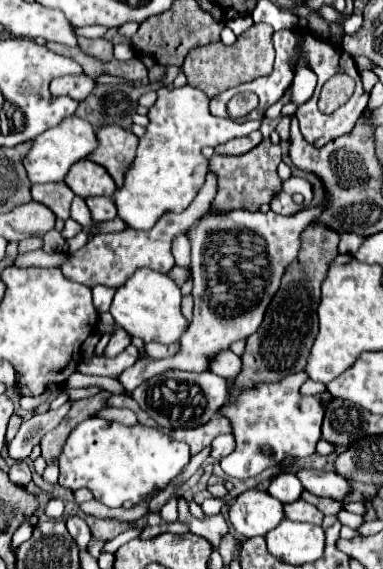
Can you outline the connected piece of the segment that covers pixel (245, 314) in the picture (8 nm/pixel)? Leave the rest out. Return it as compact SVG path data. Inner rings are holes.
M310 208L300 210L292 216L278 216L274 212L262 214L262 212L246 212L246 210L234 210L228 214L218 216L204 216L196 228L190 228L190 244L192 244L192 278L194 278L194 320L188 326L188 330L180 338L180 352L168 360L154 360L154 358L140 358L134 366L122 372L118 382L126 390L134 390L138 384L150 380L152 376L158 376L166 370L186 370L186 372L204 372L208 370L208 358L210 354L216 354L224 348L228 348L232 342L240 338L248 338L258 330L262 324L266 306L270 304L272 296L280 288L280 278L286 270L286 266L296 258L298 254L298 240L302 230L314 220L314 216L320 216L322 208Z

